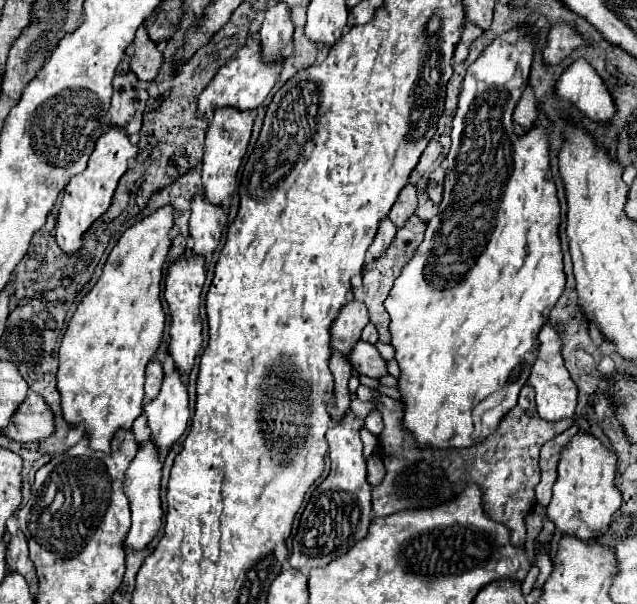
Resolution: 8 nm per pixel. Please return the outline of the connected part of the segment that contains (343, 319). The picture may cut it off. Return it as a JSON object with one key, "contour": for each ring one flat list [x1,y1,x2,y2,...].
{"contour":[[349,301,341,307,341,313,331,325,331,347,347,355,359,341,363,327,369,323,369,315,363,303]]}

